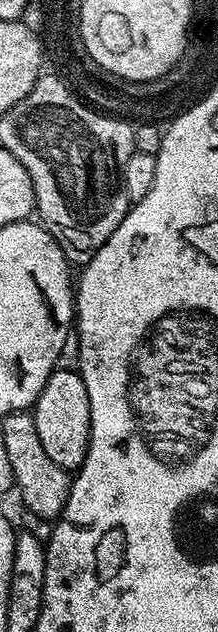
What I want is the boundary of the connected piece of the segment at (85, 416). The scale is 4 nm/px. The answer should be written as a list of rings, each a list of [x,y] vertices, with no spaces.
[[[54,369],[43,391],[37,397],[37,402],[31,407],[35,431],[39,431],[39,443],[43,443],[43,451],[54,463],[59,463],[66,471],[76,471],[81,468],[89,446],[91,431],[91,403],[87,403],[87,387],[83,387],[83,379],[77,369]]]

